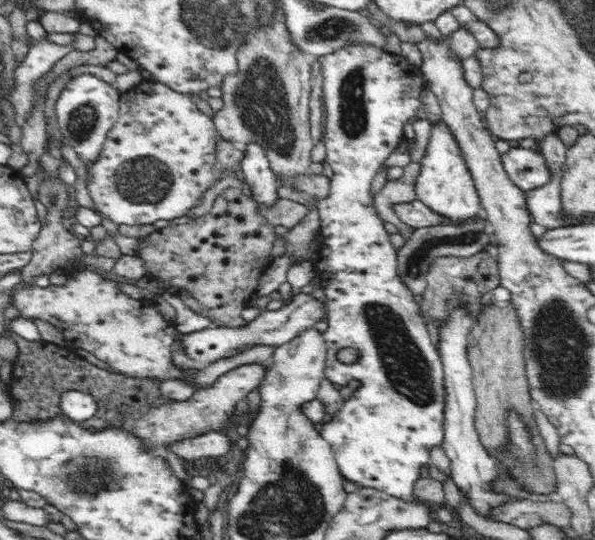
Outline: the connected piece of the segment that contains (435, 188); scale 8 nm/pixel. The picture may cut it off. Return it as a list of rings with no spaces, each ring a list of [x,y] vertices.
[[[444,121],[432,124],[430,134],[426,153],[420,160],[420,174],[416,178],[416,187],[414,188],[416,198],[433,212],[448,218],[450,220],[448,226],[463,225],[465,220],[483,213],[476,184],[453,133]]]

